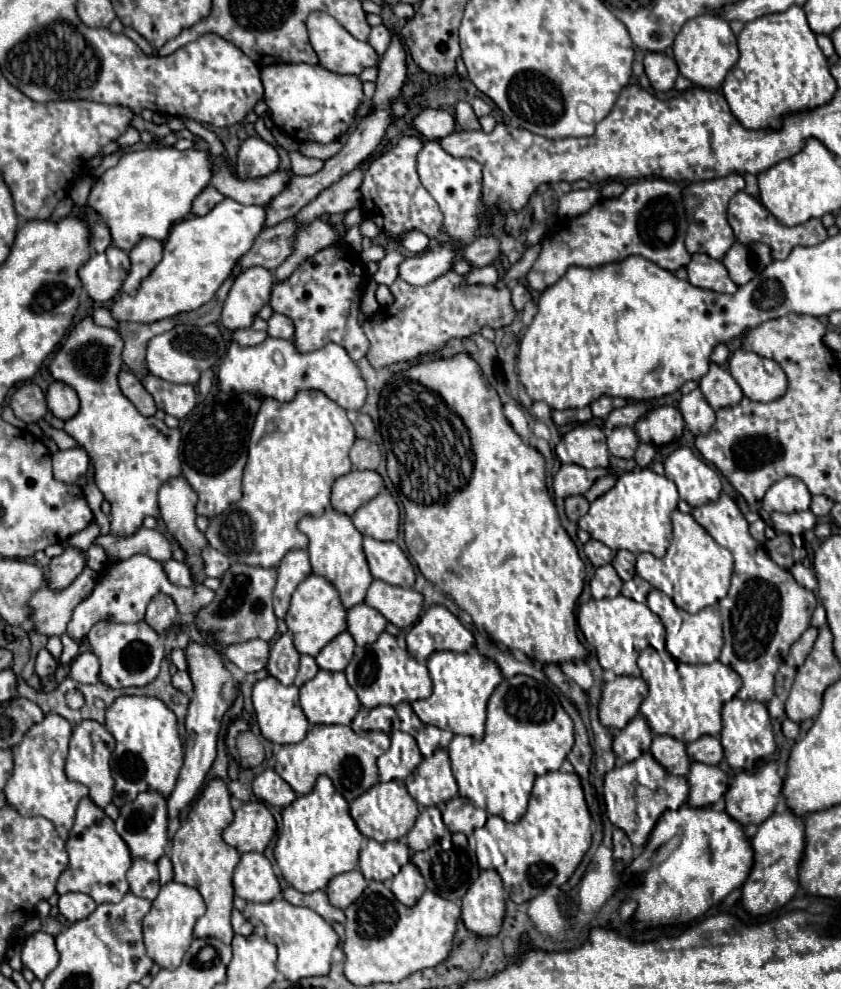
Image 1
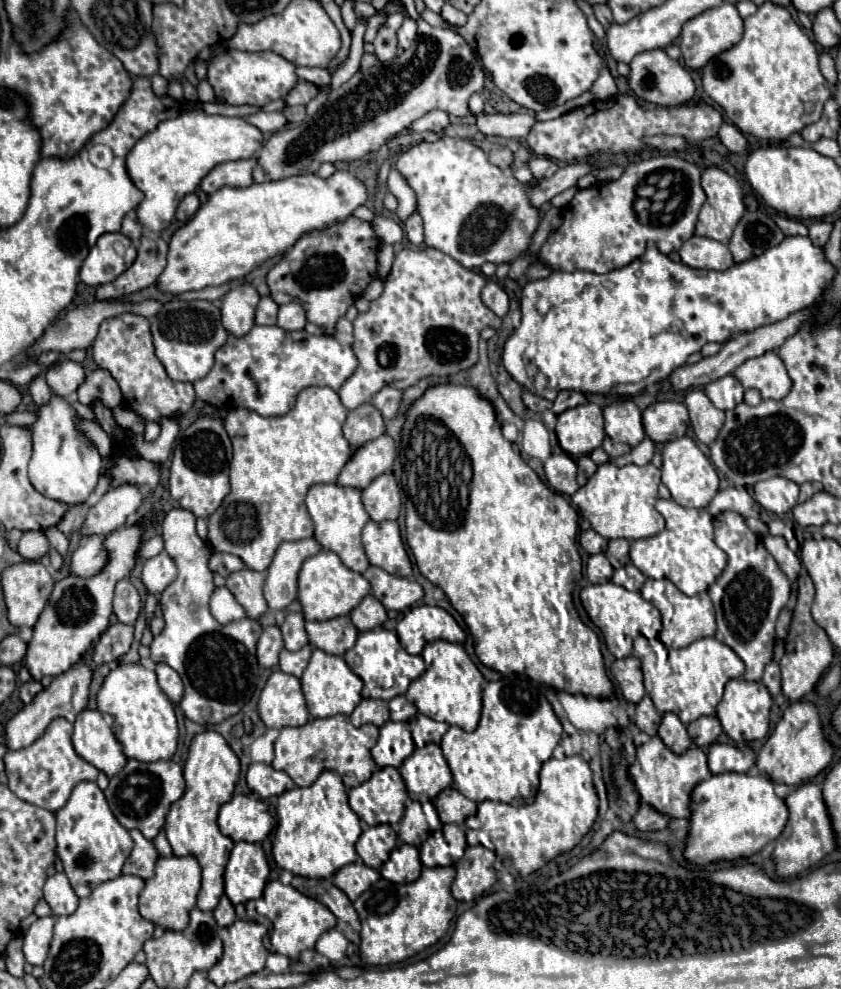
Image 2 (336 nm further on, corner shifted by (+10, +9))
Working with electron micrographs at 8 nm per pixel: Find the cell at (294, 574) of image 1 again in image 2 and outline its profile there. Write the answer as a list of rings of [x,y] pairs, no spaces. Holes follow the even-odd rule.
[[[315,538],[283,542],[277,548],[263,588],[263,596],[273,612],[287,608],[297,598],[297,576],[301,564],[317,552],[321,552],[321,546]]]

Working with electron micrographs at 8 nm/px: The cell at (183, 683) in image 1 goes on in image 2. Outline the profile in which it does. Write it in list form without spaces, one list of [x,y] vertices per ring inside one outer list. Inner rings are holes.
[[[157,664],[155,672],[157,672],[157,680],[159,680],[161,690],[167,694],[167,698],[171,702],[179,704],[183,698],[183,682],[181,682],[179,674],[173,668],[169,668],[167,664]]]

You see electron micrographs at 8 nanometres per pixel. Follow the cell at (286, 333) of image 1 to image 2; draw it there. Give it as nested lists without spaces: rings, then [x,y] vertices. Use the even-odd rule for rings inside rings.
[[[289,302],[283,304],[279,308],[279,318],[277,318],[277,326],[283,330],[303,330],[307,324],[307,316],[305,310],[299,302]]]

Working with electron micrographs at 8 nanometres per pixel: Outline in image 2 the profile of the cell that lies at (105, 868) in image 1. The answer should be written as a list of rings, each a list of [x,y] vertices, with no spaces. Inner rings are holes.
[[[79,782],[63,810],[55,812],[57,818],[57,854],[63,862],[65,874],[79,898],[85,898],[99,884],[113,880],[121,874],[125,860],[131,854],[133,840],[119,824],[107,806],[105,794],[95,782]]]

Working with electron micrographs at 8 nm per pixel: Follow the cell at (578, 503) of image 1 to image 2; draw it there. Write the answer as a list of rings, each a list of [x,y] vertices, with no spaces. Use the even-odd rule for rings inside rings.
[[[583,456],[577,460],[577,470],[579,470],[577,482],[579,482],[579,486],[583,486],[591,478],[591,474],[597,470],[597,464],[589,456]]]

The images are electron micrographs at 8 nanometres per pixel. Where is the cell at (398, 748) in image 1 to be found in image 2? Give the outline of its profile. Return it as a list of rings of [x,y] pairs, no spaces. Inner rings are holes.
[[[385,722],[379,730],[379,740],[371,748],[377,766],[399,768],[407,756],[415,750],[409,728],[403,722]]]

